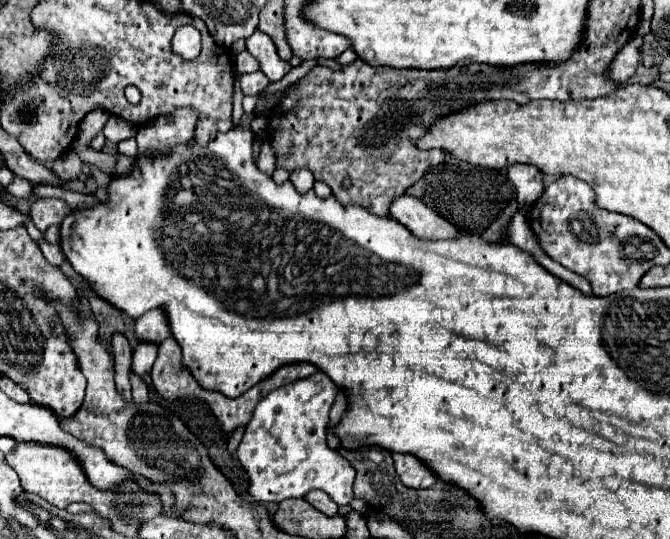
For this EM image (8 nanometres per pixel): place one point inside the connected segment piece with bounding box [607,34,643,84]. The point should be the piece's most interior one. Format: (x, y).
(624, 65)

